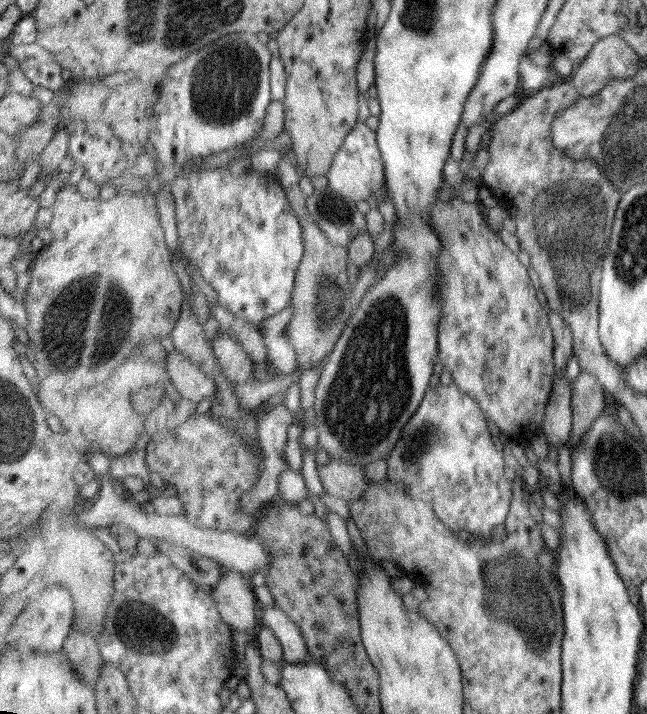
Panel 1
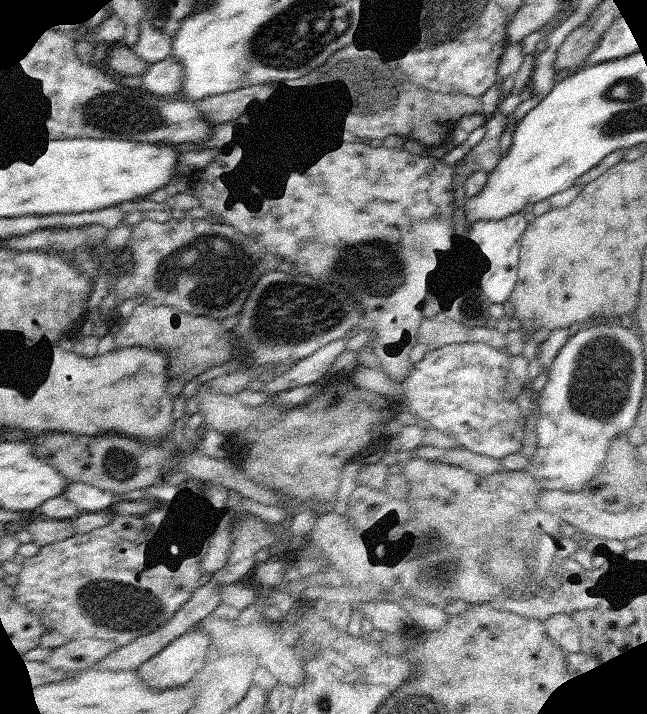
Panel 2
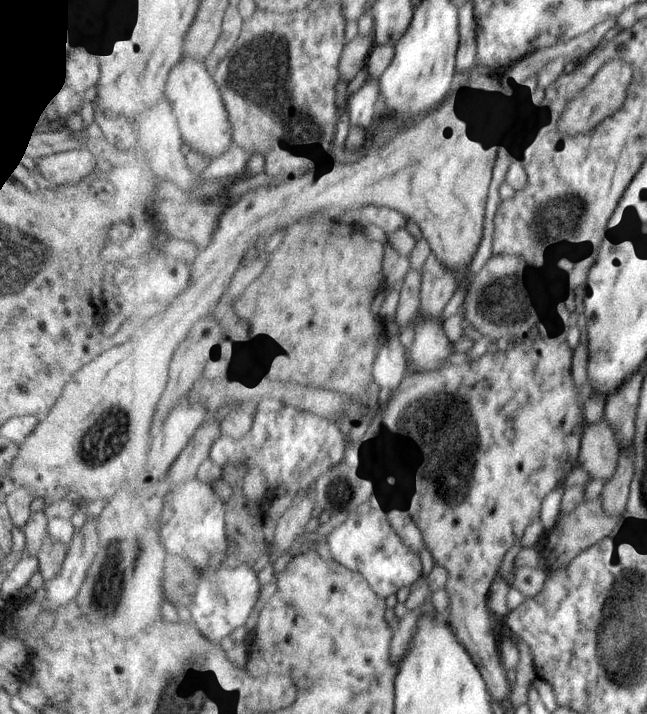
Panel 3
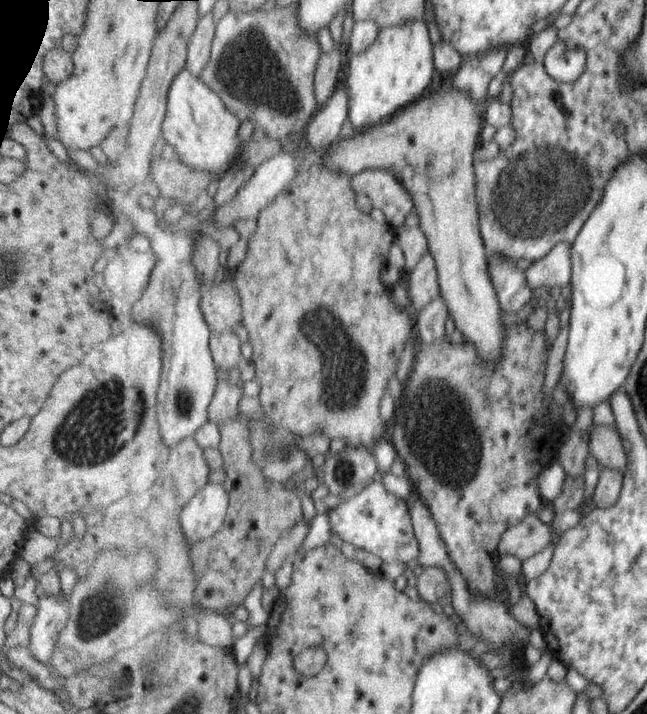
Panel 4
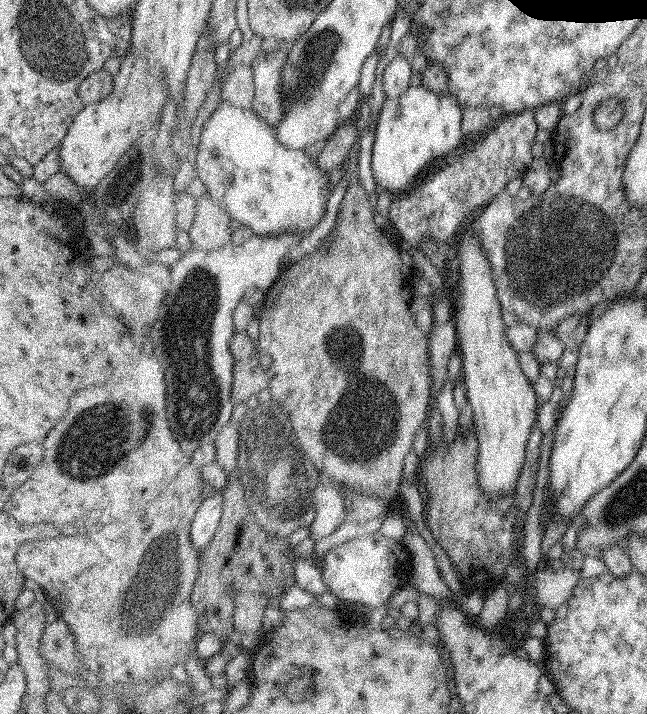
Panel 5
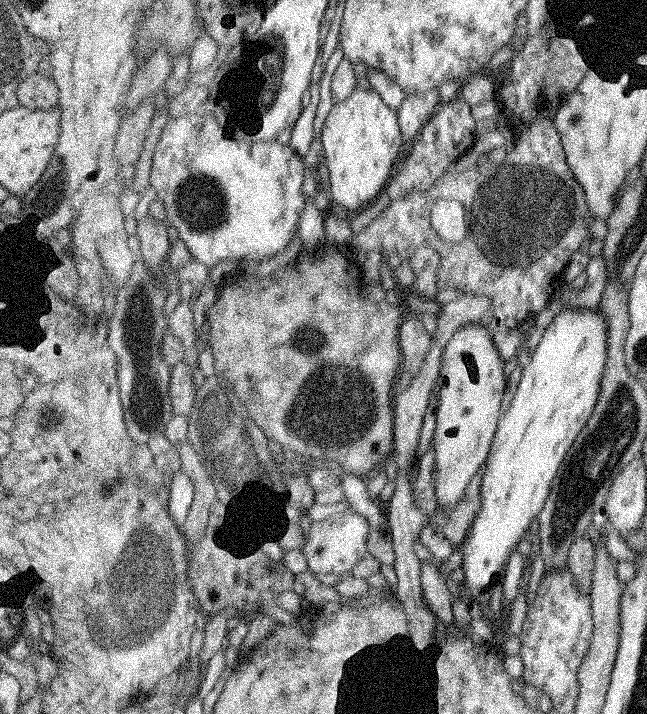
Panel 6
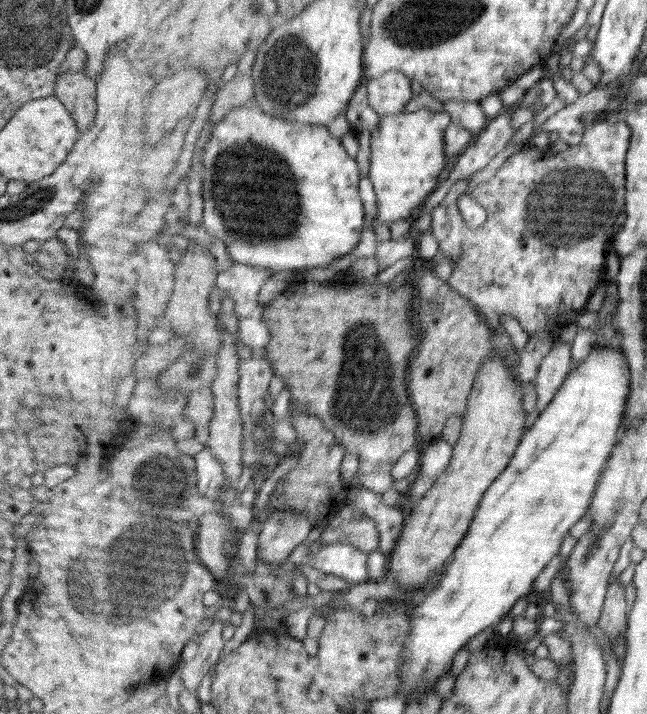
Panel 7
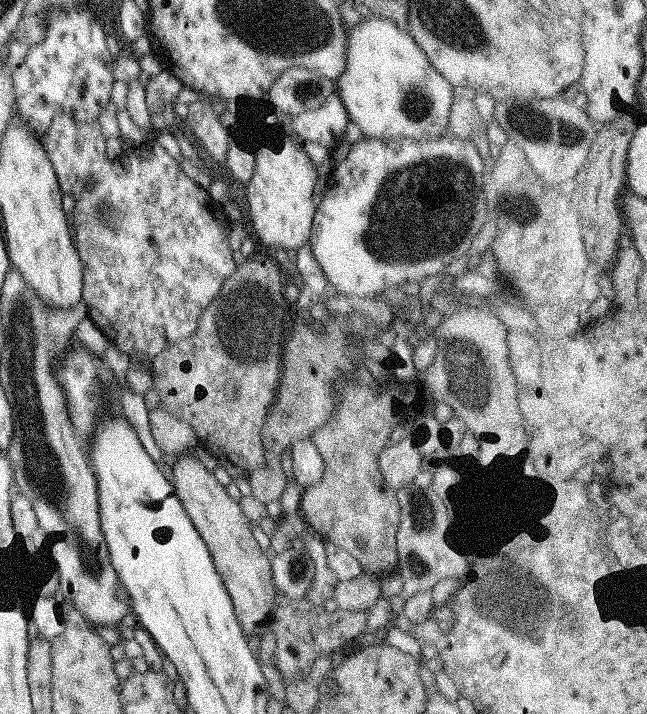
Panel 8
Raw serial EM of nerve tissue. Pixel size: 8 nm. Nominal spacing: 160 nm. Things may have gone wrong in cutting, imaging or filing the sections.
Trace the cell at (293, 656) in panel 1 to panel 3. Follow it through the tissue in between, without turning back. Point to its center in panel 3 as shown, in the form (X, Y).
(361, 107)

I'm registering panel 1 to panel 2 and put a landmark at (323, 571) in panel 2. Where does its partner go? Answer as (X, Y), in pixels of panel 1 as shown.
(109, 430)

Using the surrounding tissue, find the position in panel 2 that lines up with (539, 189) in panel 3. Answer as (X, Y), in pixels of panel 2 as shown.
(102, 289)

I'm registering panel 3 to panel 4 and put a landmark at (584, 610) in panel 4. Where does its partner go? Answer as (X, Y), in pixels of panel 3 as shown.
(575, 642)

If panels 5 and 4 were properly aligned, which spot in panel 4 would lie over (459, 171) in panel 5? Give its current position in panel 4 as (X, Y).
(439, 129)

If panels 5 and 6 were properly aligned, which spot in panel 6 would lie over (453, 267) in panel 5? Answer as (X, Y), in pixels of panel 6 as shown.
(414, 258)

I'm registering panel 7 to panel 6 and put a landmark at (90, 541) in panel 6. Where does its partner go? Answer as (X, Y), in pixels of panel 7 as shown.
(87, 515)

